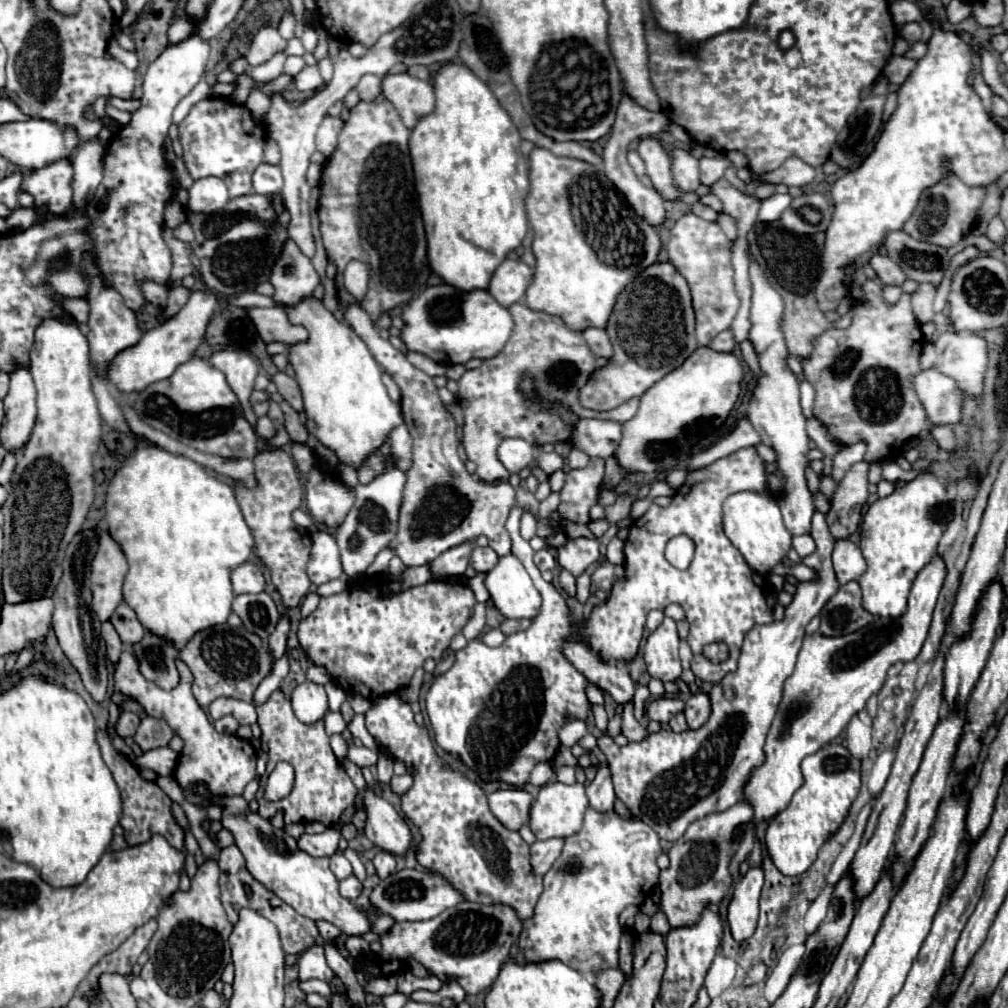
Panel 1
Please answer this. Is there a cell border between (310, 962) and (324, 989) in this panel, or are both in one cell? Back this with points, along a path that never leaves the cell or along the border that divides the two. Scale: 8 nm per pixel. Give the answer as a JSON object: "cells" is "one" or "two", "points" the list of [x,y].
{"cells":"two","points":[[300,982],[305,982],[308,980],[312,980],[314,978],[329,982]]}

